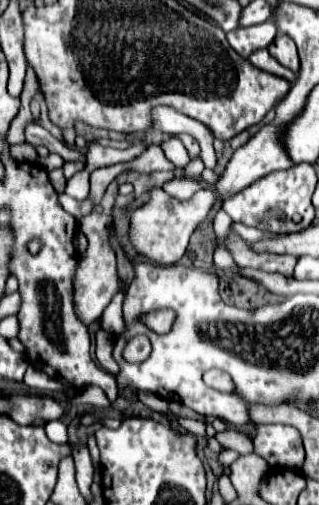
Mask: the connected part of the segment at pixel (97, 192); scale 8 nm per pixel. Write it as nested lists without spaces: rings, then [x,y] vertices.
[[[111,165],[111,167],[103,167],[103,169],[97,169],[90,175],[90,191],[89,199],[99,205],[101,199],[103,199],[103,193],[105,193],[108,185],[115,179],[115,175],[119,175],[123,169],[117,165]]]

